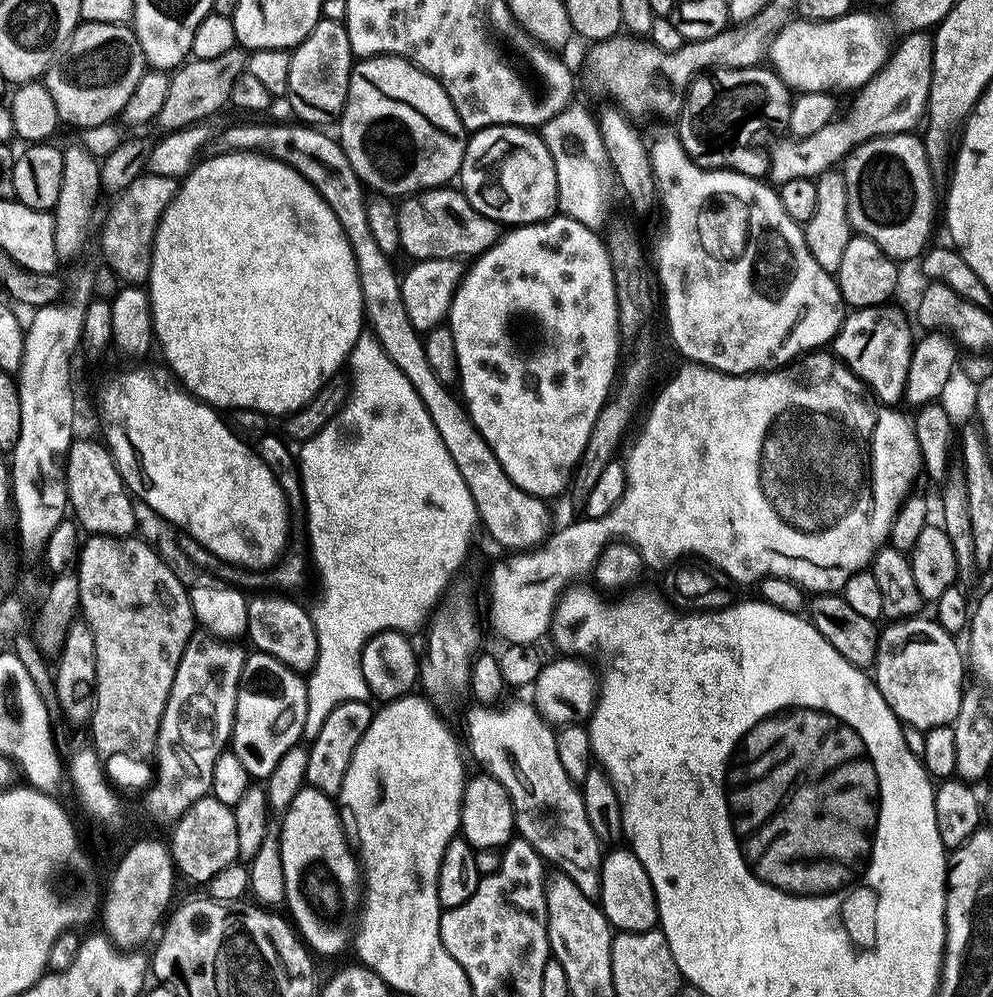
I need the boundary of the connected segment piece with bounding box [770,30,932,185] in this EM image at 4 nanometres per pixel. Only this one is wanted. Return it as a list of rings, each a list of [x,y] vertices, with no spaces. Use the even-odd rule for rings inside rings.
[[[912,30],[907,35],[900,46],[891,51],[878,74],[855,93],[856,101],[848,120],[833,119],[816,134],[780,140],[770,148],[770,176],[777,185],[790,182],[790,178],[811,180],[820,176],[839,165],[856,145],[865,144],[875,136],[896,136],[899,132],[912,132],[921,127],[930,94],[932,36],[924,30]]]

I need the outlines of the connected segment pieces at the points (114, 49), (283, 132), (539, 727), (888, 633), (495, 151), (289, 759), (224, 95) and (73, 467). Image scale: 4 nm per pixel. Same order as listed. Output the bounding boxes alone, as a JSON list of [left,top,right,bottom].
[[46,22,146,130],[207,122,554,550],[466,700,602,899],[874,618,966,733],[458,124,558,224],[247,744,308,906],[155,46,247,133],[64,439,137,538]]

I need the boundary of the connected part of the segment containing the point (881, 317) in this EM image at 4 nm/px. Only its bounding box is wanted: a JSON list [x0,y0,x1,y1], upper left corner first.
[830,306,914,406]

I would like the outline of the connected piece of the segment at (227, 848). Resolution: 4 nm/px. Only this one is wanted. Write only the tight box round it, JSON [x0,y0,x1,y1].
[170,794,238,886]

